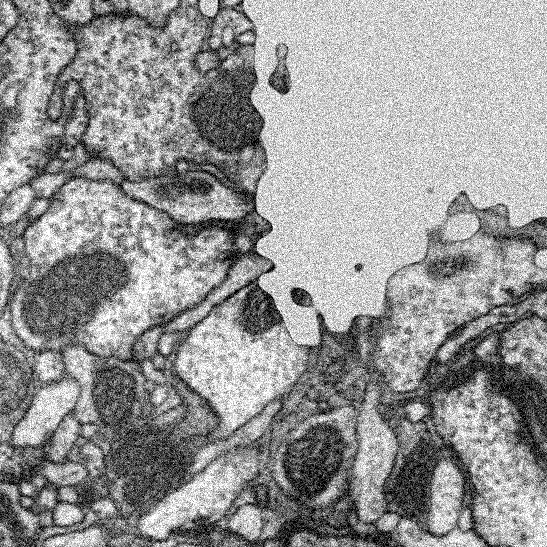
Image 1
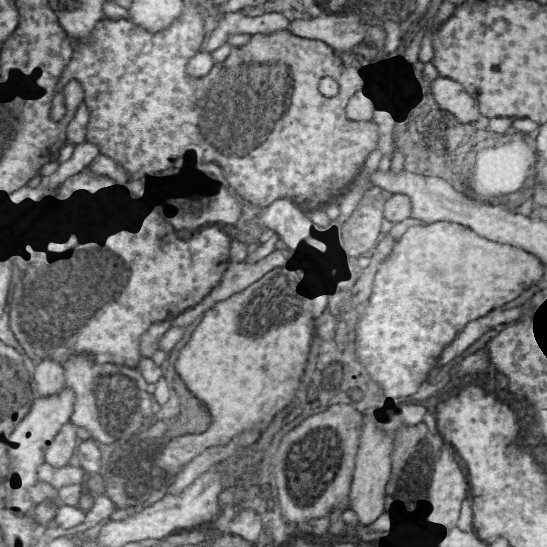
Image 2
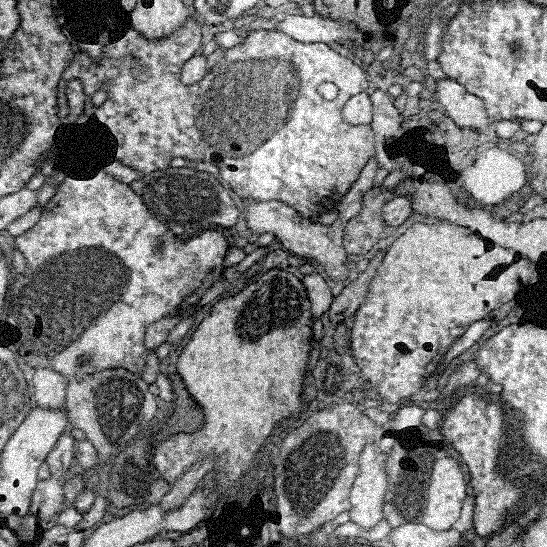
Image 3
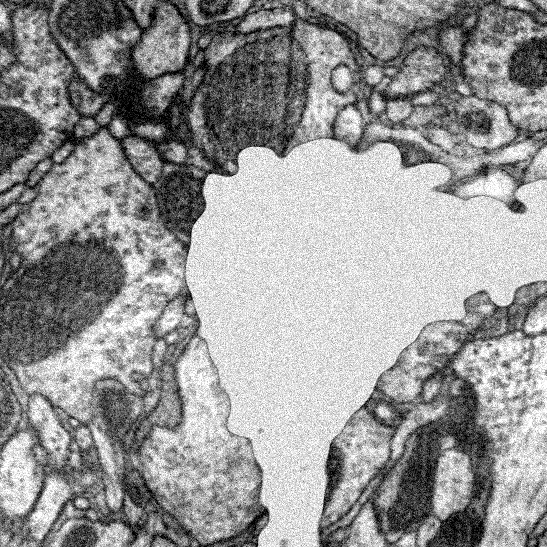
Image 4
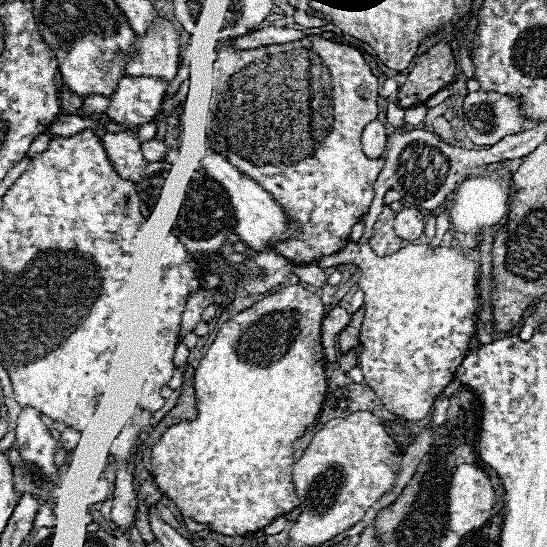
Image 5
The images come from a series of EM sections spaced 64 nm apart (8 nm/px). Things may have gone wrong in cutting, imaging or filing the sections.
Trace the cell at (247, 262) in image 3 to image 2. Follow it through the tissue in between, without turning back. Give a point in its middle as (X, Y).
(265, 250)

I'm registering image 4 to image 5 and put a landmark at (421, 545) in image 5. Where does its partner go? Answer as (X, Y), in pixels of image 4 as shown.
(407, 531)

